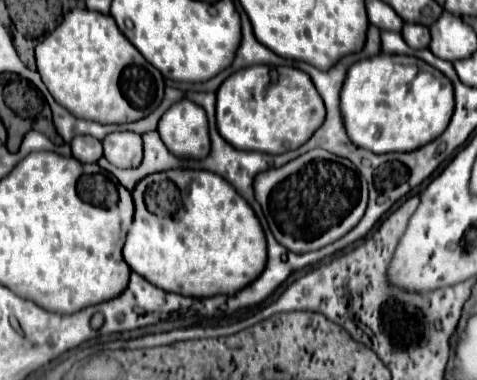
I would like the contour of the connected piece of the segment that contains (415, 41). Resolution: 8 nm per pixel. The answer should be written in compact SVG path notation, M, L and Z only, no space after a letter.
M403 24L403 30L401 30L401 36L403 40L415 48L415 50L421 50L421 48L427 48L429 46L429 28L423 28L421 24Z

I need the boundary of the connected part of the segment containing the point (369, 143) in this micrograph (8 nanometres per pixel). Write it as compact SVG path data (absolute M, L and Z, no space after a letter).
M381 52L347 70L341 88L341 116L355 146L375 154L411 152L447 128L453 116L453 86L439 70L417 58Z

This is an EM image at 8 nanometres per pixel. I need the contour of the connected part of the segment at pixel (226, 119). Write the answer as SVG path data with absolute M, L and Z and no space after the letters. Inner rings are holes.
M267 64L241 68L235 74L231 74L217 90L217 130L237 150L257 150L265 154L283 154L285 150L295 150L313 136L319 124L323 124L323 120L325 120L323 100L317 94L311 78L297 68L289 66L273 68ZM273 72L277 72L275 78L271 76Z

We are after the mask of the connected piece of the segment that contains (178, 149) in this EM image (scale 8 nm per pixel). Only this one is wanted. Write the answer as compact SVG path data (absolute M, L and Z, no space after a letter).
M187 98L175 102L159 120L161 140L179 158L205 158L209 154L209 128L203 108Z

